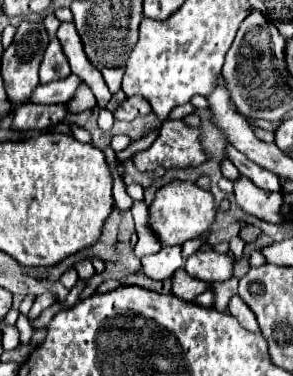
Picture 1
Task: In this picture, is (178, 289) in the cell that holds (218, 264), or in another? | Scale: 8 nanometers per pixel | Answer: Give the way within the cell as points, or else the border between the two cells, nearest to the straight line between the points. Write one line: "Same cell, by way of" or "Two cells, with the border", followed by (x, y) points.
Two cells, with the border (184, 268), (192, 277), (205, 281), (207, 284), (210, 285)

